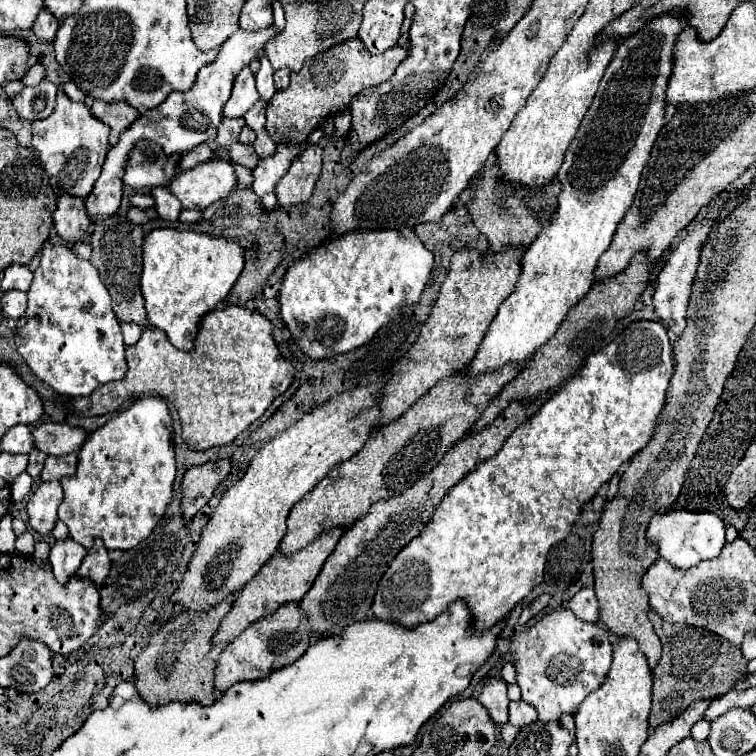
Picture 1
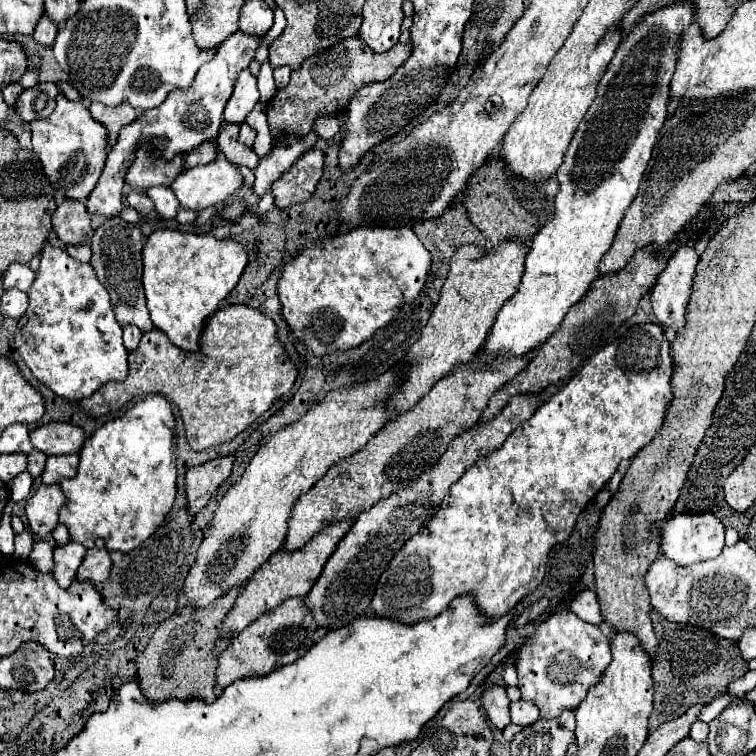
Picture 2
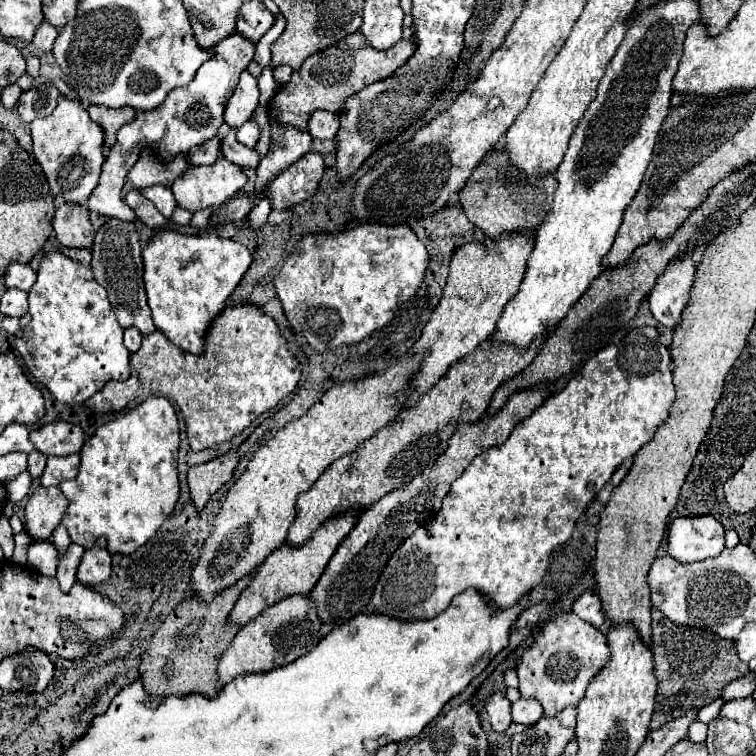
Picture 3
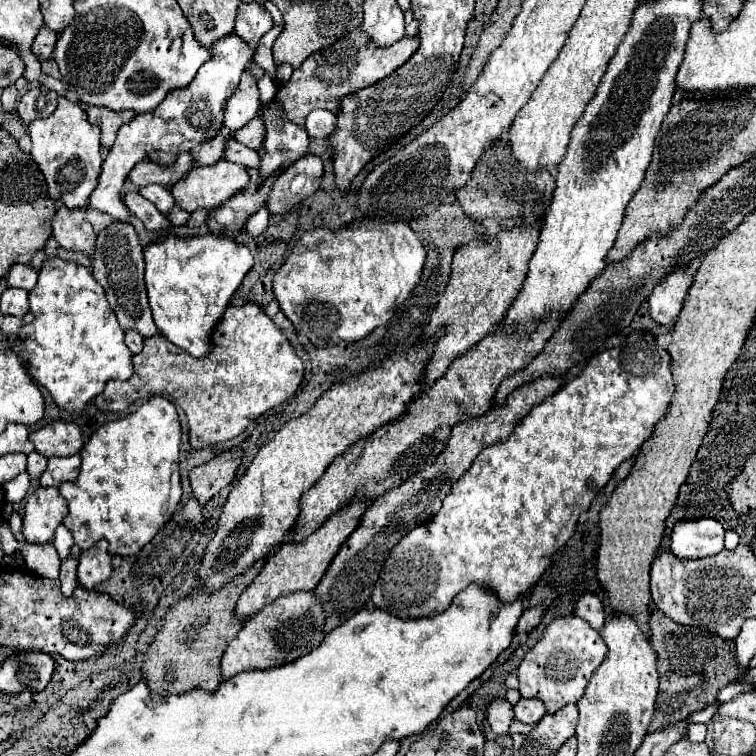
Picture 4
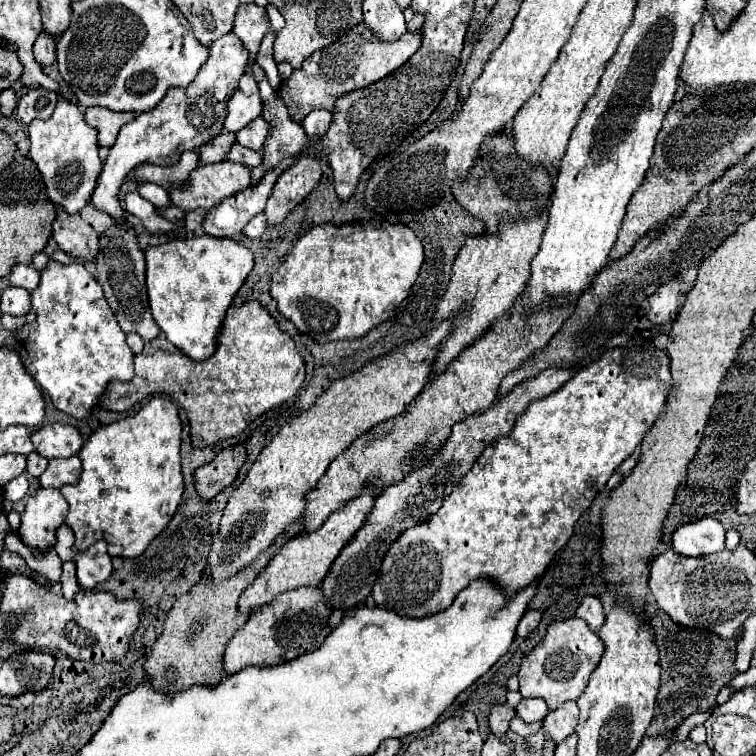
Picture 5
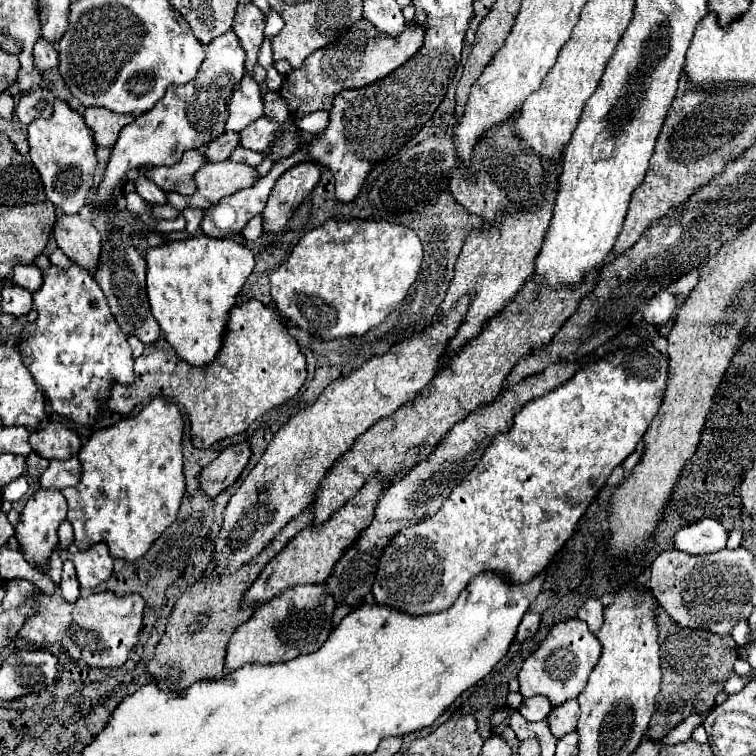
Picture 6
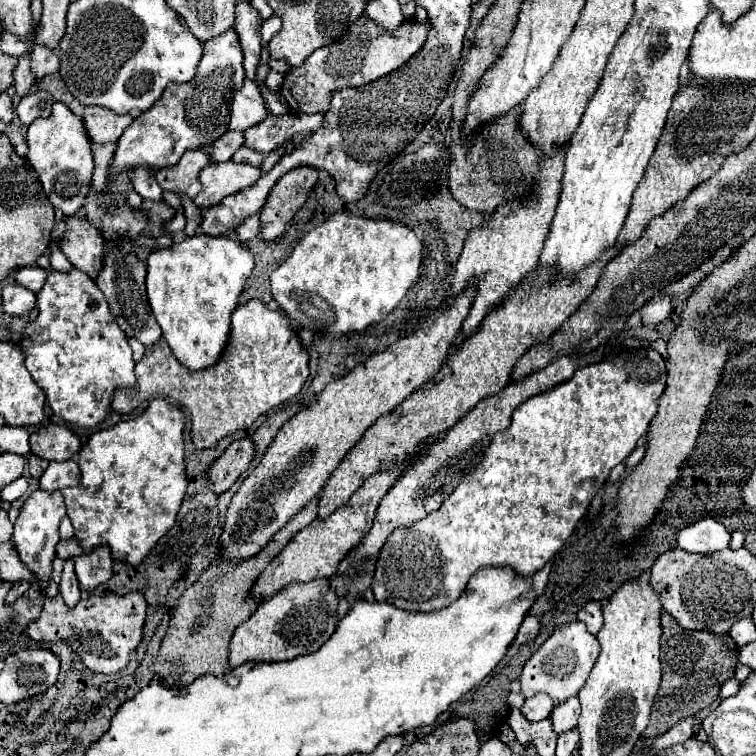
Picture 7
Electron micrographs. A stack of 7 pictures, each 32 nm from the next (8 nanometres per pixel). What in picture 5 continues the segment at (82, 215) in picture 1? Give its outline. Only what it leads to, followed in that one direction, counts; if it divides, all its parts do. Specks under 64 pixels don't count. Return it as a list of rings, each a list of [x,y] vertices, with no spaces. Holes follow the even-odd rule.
[[[60,208],[52,228],[52,236],[64,252],[82,256],[88,262],[94,260],[98,252],[98,232],[82,220],[80,212],[68,214],[64,208]]]

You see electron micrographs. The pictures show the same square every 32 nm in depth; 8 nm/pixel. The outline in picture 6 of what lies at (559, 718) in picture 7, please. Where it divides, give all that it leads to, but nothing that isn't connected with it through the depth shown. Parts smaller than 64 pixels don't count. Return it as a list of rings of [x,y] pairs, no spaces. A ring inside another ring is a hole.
[[[568,700],[564,702],[560,708],[554,708],[546,722],[548,722],[548,728],[550,732],[554,734],[556,740],[560,740],[562,736],[566,736],[568,732],[574,732],[576,730],[576,722],[578,722],[578,716],[580,716],[580,708],[578,708],[578,702],[576,700]]]

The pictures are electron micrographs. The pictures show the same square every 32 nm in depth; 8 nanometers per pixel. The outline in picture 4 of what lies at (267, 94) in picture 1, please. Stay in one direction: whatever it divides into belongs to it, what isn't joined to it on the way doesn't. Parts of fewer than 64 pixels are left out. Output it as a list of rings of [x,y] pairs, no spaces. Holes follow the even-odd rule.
[[[264,74],[258,80],[258,88],[260,88],[260,102],[262,102],[262,106],[266,106],[274,98],[274,94],[276,94],[276,84],[270,78],[270,74]]]

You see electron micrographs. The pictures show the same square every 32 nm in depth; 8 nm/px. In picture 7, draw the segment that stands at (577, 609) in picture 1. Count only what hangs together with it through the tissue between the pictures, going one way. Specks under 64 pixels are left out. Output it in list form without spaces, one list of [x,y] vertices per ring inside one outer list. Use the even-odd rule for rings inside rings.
[[[596,600],[586,602],[584,608],[578,610],[578,620],[584,622],[588,626],[590,634],[598,634],[598,630],[602,628],[602,604]]]

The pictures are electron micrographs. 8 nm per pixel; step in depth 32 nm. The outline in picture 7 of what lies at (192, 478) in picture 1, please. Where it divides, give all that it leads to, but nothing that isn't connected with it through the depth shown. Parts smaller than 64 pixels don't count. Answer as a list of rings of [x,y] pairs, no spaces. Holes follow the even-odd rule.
[[[238,440],[236,444],[230,444],[208,470],[210,492],[214,494],[226,492],[238,480],[238,476],[248,470],[252,458],[254,458],[252,440]]]

